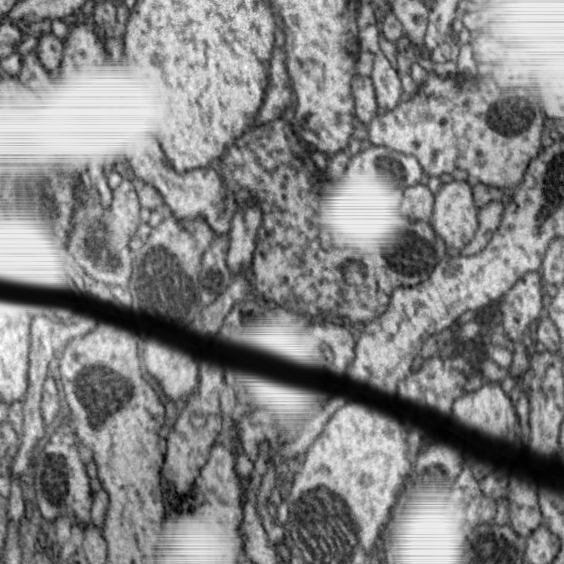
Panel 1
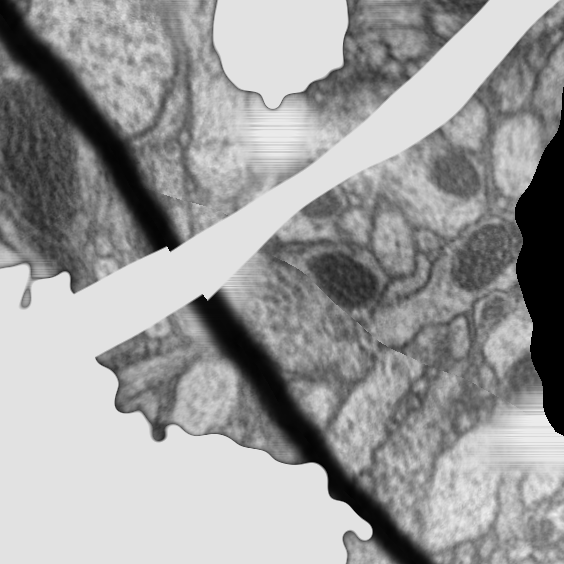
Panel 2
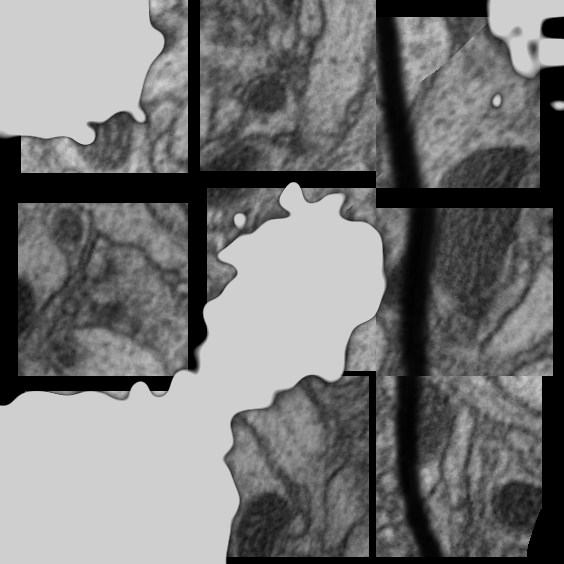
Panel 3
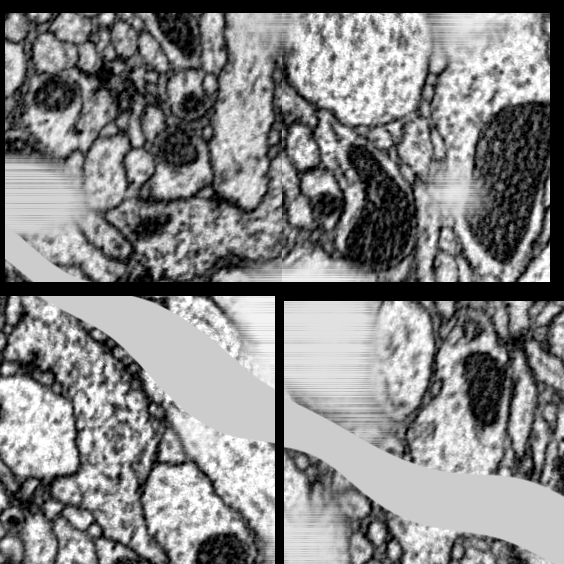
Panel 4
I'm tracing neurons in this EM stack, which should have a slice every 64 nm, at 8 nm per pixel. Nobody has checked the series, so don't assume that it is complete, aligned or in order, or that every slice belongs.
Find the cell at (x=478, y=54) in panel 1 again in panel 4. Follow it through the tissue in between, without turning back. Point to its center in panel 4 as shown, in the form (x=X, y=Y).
(x=68, y=28)

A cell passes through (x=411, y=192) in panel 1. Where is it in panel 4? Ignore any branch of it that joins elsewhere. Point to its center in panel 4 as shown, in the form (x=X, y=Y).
(x=139, y=165)

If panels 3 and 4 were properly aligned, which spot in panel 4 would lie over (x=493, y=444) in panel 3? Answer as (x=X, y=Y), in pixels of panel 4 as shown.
(x=554, y=409)

